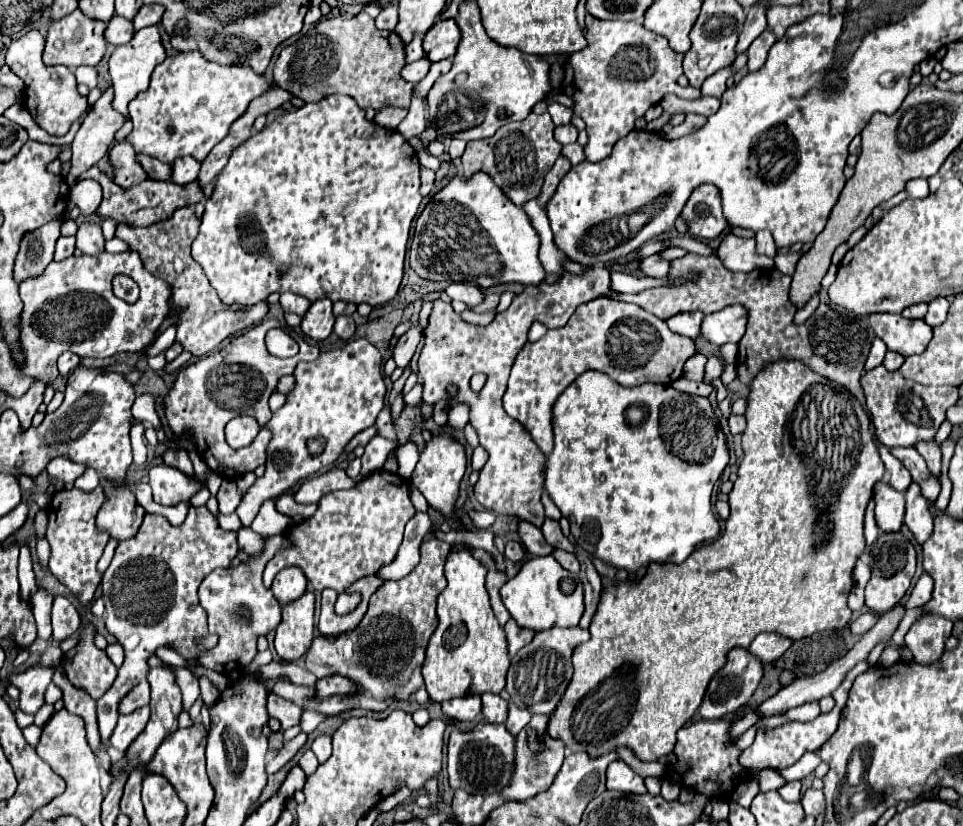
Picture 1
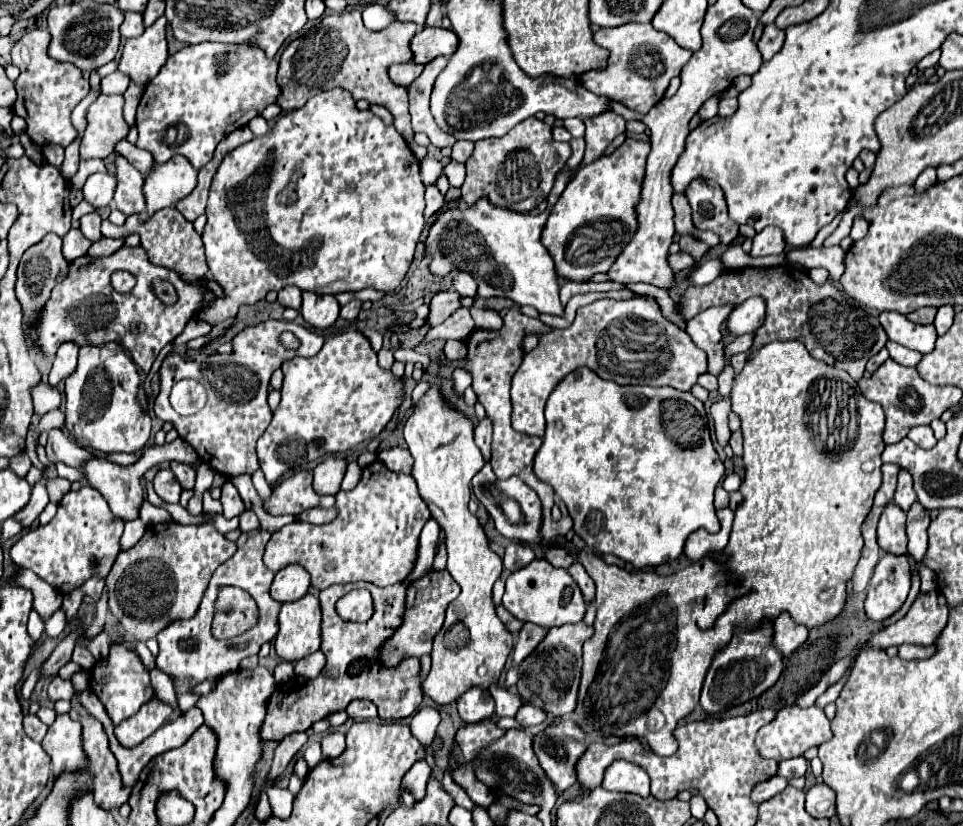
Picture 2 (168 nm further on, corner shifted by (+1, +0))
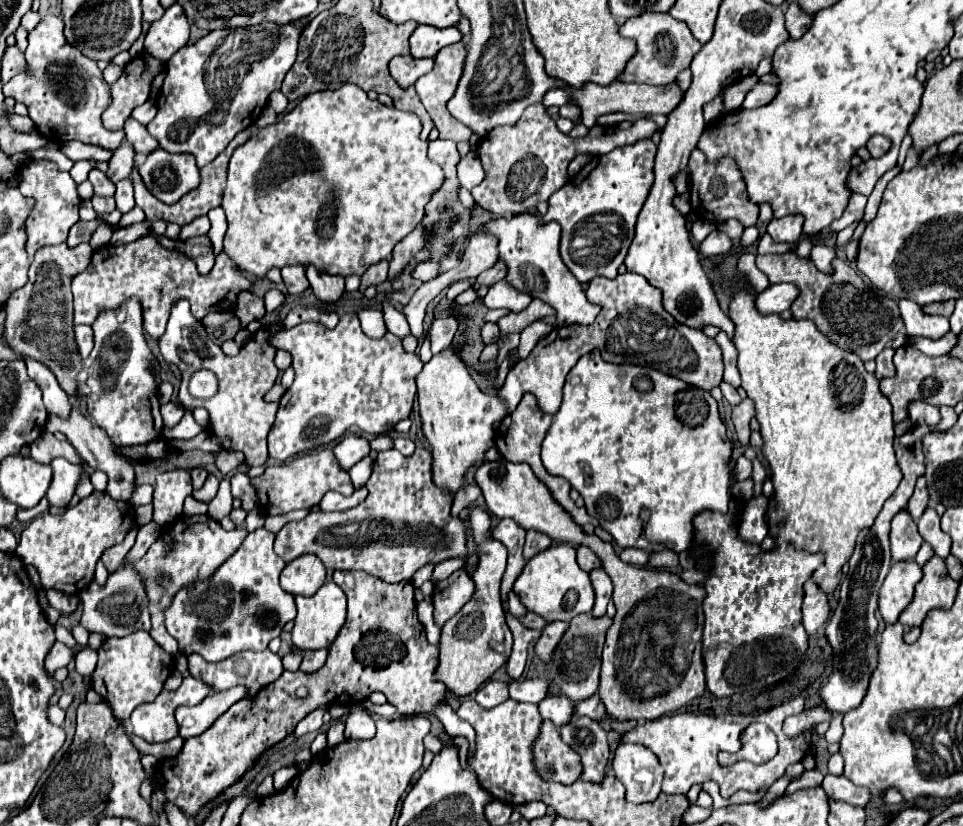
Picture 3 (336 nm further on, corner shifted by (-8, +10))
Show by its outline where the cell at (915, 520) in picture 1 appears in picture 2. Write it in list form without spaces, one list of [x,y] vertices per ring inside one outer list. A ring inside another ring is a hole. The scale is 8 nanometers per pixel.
[[[915,502],[911,510],[907,512],[907,538],[909,538],[909,556],[913,556],[917,562],[923,562],[927,554],[927,526],[931,518],[929,512]]]

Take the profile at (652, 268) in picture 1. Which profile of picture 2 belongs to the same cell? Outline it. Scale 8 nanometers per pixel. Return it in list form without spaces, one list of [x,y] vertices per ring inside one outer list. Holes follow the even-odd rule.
[[[687,252],[673,254],[669,260],[671,260],[671,266],[673,266],[673,270],[675,270],[675,272],[679,272],[679,270],[687,270],[687,268],[691,268],[691,266],[695,264],[693,256],[691,256],[691,254],[687,254]]]

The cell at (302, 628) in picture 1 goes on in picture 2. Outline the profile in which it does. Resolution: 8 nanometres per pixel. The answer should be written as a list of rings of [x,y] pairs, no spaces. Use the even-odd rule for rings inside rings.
[[[313,594],[281,606],[275,650],[283,660],[297,662],[321,648],[321,604]]]

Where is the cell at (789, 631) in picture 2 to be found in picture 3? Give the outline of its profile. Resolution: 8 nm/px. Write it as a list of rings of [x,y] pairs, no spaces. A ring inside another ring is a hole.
[[[808,580],[804,584],[804,600],[802,600],[802,626],[812,636],[824,622],[828,620],[830,608],[828,608],[828,596],[818,590],[818,586]]]

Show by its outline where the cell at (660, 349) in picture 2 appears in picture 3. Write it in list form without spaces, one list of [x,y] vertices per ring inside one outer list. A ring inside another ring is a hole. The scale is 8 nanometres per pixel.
[[[626,272],[618,278],[596,278],[590,282],[586,296],[592,304],[600,306],[600,314],[588,326],[568,324],[554,328],[544,340],[536,344],[528,358],[520,360],[506,376],[504,386],[498,390],[500,400],[506,402],[508,412],[512,412],[524,392],[532,392],[538,400],[538,408],[546,414],[556,414],[562,402],[562,386],[570,368],[580,356],[600,350],[602,358],[612,364],[638,364],[646,368],[656,368],[664,374],[676,376],[692,386],[710,390],[722,380],[722,352],[720,346],[708,338],[702,330],[688,328],[676,322],[670,312],[664,312],[662,296],[658,288],[652,288],[648,280],[640,274]],[[630,334],[640,342],[640,350],[628,344]]]

